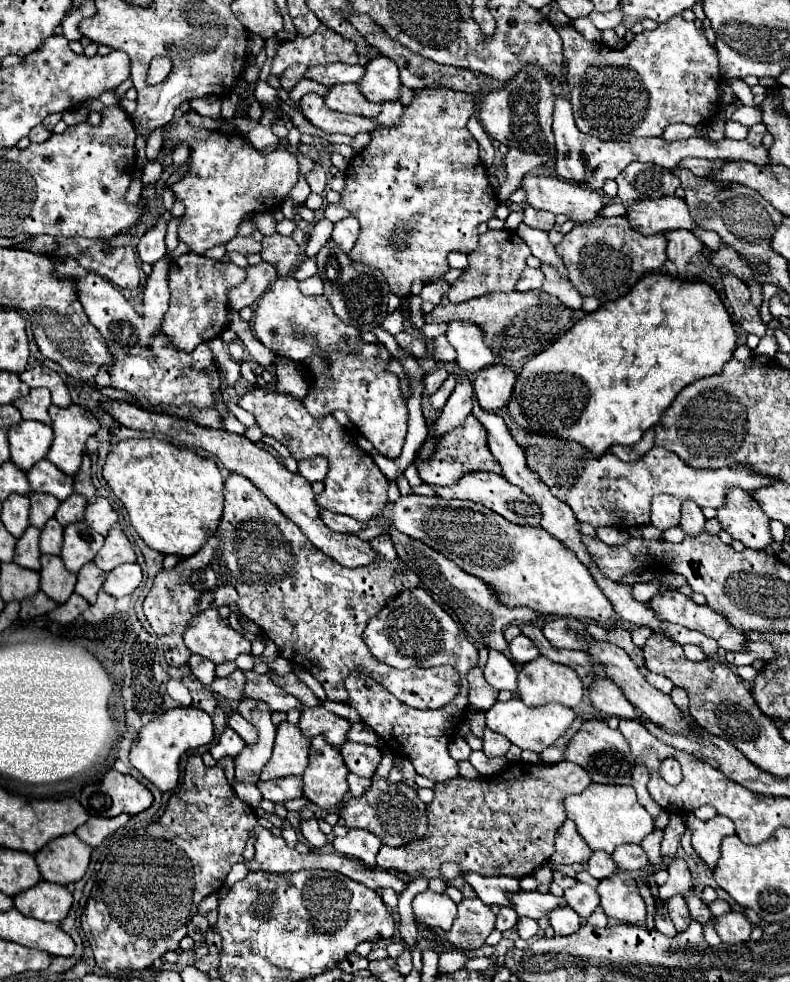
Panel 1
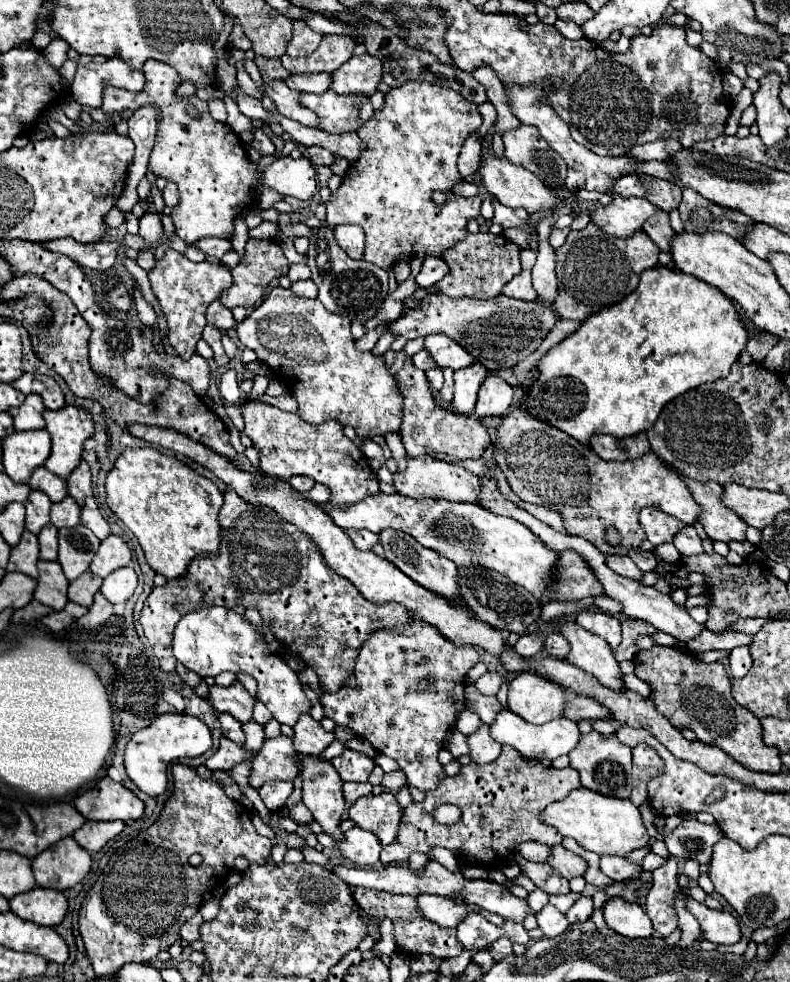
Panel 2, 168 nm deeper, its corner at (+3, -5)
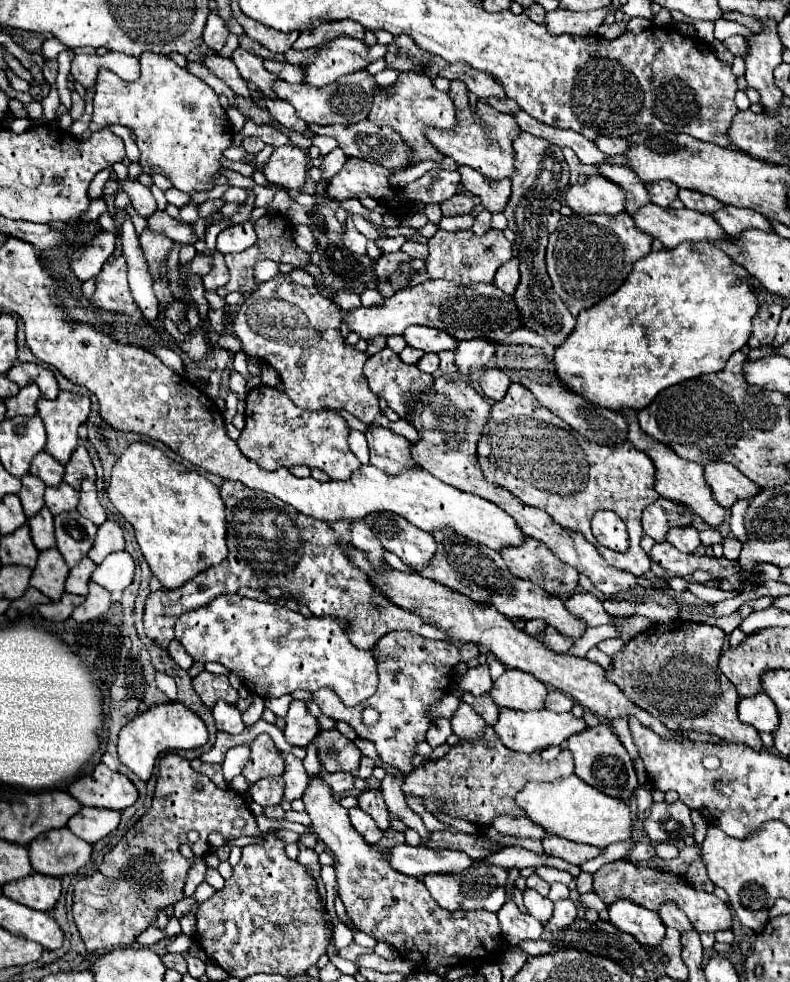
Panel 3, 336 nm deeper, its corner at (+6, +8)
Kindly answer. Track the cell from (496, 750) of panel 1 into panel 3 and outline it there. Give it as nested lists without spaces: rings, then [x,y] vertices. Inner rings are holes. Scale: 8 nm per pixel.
[[[460,704],[460,708],[456,710],[452,722],[452,730],[456,736],[460,736],[462,740],[480,740],[484,736],[486,730],[486,722],[478,716],[478,712],[472,706]]]

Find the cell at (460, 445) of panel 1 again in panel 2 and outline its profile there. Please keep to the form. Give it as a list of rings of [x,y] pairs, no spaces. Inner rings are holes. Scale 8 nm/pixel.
[[[387,351],[385,353],[385,365],[389,367],[389,373],[393,379],[397,379],[397,389],[403,395],[403,423],[401,423],[401,437],[403,445],[409,457],[423,457],[429,453],[447,453],[455,459],[479,459],[483,457],[485,449],[489,447],[491,439],[485,431],[485,427],[469,417],[453,413],[441,405],[435,403],[431,387],[427,383],[427,377],[421,369],[413,367],[411,357],[403,351]]]

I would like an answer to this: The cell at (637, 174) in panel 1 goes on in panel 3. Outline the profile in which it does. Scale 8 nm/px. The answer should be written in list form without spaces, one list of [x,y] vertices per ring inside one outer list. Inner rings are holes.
[[[658,180],[658,182],[648,182],[646,188],[650,190],[650,196],[654,198],[654,204],[668,208],[676,198],[678,198],[678,186],[668,180]]]

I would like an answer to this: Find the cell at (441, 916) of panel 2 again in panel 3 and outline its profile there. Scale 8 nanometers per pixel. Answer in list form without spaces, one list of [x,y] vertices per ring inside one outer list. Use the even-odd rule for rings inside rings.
[[[478,862],[474,868],[470,868],[466,874],[462,874],[458,878],[446,876],[446,874],[444,876],[430,874],[422,882],[428,888],[430,896],[438,902],[438,906],[448,910],[448,912],[456,912],[456,910],[488,910],[488,912],[498,912],[502,908],[502,904],[506,902],[506,894],[504,894],[506,876],[508,876],[508,872],[504,868],[484,866],[482,862]]]

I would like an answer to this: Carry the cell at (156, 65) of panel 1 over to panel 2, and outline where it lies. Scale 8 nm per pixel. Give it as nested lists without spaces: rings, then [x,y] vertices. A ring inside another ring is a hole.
[[[149,59],[143,65],[145,73],[145,89],[141,93],[129,93],[125,89],[105,85],[101,109],[113,117],[115,113],[123,117],[125,111],[135,113],[139,107],[153,105],[159,109],[159,125],[157,137],[149,159],[149,171],[157,177],[173,181],[179,189],[179,205],[173,207],[173,223],[177,235],[193,245],[205,237],[233,237],[233,219],[259,199],[261,187],[271,187],[281,195],[291,195],[301,201],[307,201],[315,195],[315,169],[307,157],[281,157],[273,161],[263,173],[257,173],[257,165],[247,159],[243,145],[235,131],[211,119],[207,103],[199,97],[177,97],[177,87],[181,85],[181,77],[173,67],[161,61]],[[195,105],[201,113],[201,119],[193,119],[187,115],[185,107]]]

